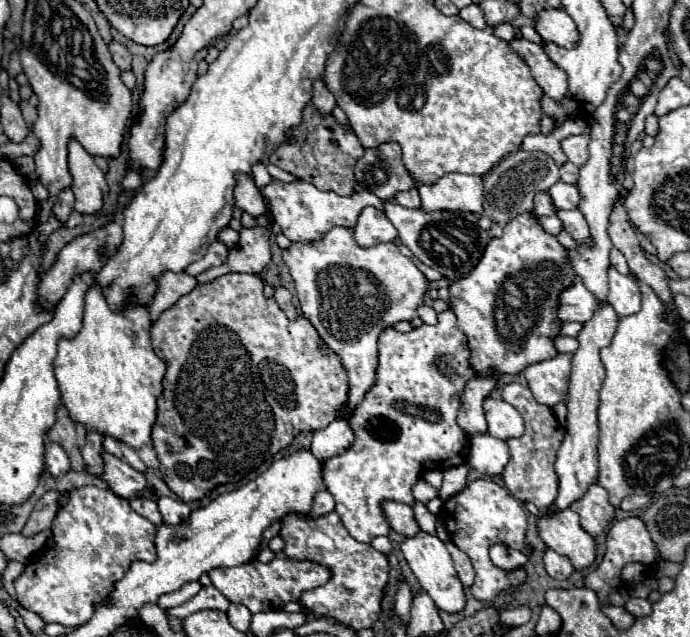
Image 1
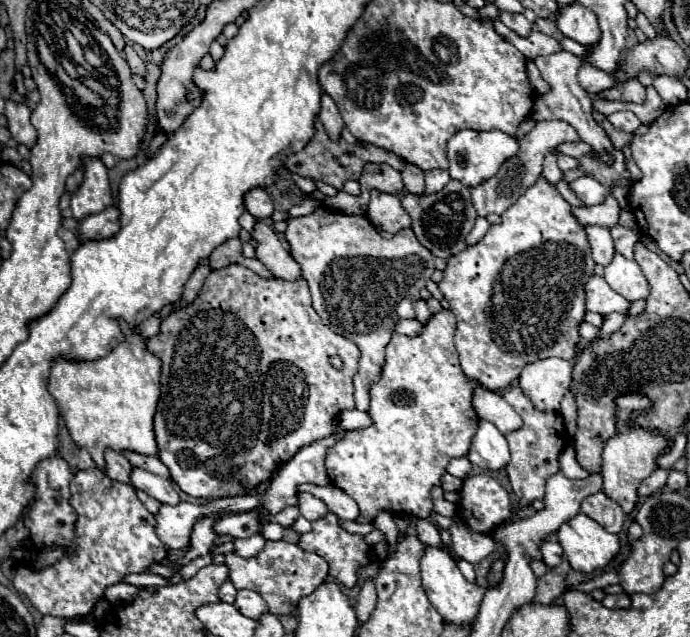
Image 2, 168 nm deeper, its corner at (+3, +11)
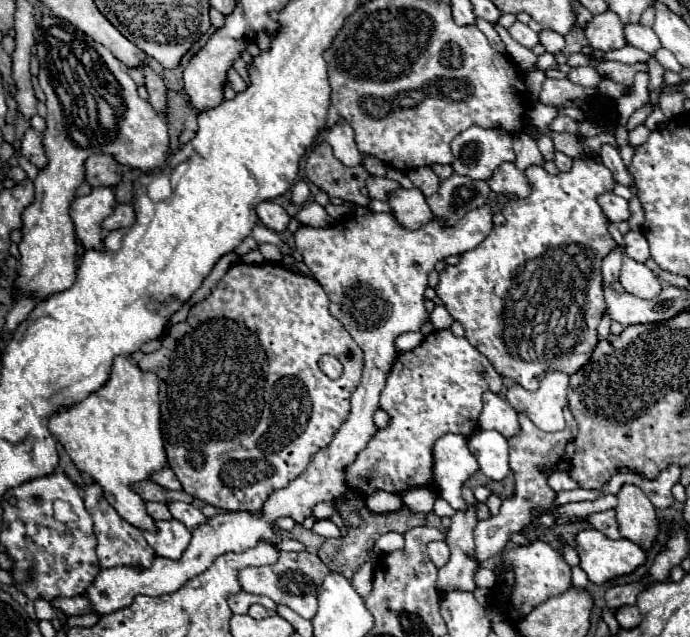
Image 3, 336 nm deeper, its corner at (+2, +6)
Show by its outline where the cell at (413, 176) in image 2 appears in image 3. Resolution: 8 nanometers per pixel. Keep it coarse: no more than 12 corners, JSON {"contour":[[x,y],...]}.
{"contour":[[430,167],[408,171],[414,187],[434,195],[440,179]]}

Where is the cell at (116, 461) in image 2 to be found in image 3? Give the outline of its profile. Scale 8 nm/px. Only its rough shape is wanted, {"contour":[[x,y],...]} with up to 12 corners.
{"contour":[[154,481],[134,485],[146,501],[172,503],[166,489]]}

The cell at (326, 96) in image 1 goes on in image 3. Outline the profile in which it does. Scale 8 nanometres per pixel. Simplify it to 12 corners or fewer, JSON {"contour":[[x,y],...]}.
{"contour":[[346,121],[326,133],[324,141],[346,167],[362,165],[354,131]]}

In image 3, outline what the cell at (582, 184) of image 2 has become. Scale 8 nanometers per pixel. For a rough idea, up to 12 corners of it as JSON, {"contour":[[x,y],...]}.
{"contour":[[604,193],[598,197],[602,211],[612,223],[628,221],[628,201]]}

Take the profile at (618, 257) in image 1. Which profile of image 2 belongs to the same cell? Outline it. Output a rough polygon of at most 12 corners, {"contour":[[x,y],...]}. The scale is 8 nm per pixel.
{"contour":[[613,226],[615,252],[633,260],[633,244],[639,234],[623,226]]}

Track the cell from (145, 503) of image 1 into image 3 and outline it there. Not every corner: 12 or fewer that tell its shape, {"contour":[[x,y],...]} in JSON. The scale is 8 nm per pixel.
{"contour":[[148,503],[148,513],[156,521],[172,519],[164,503]]}

